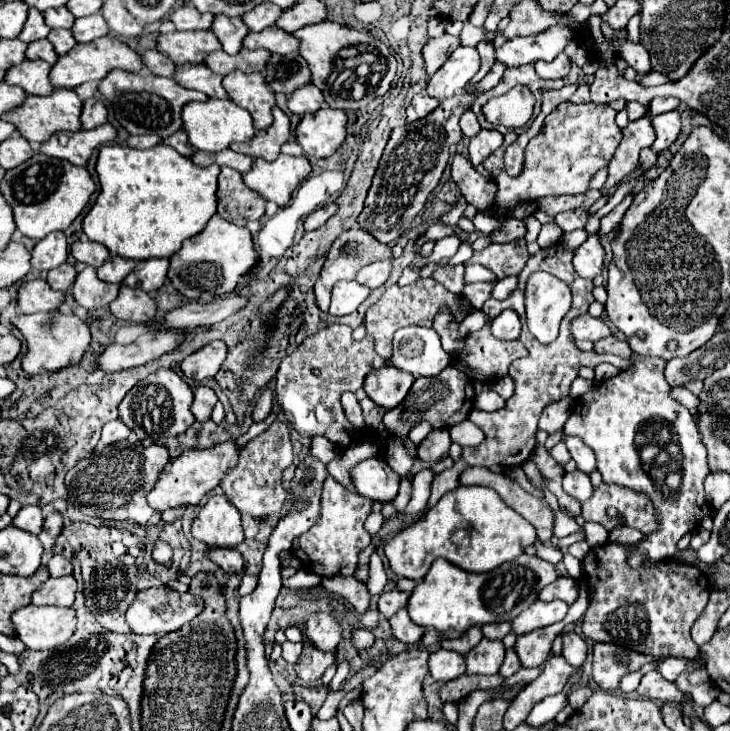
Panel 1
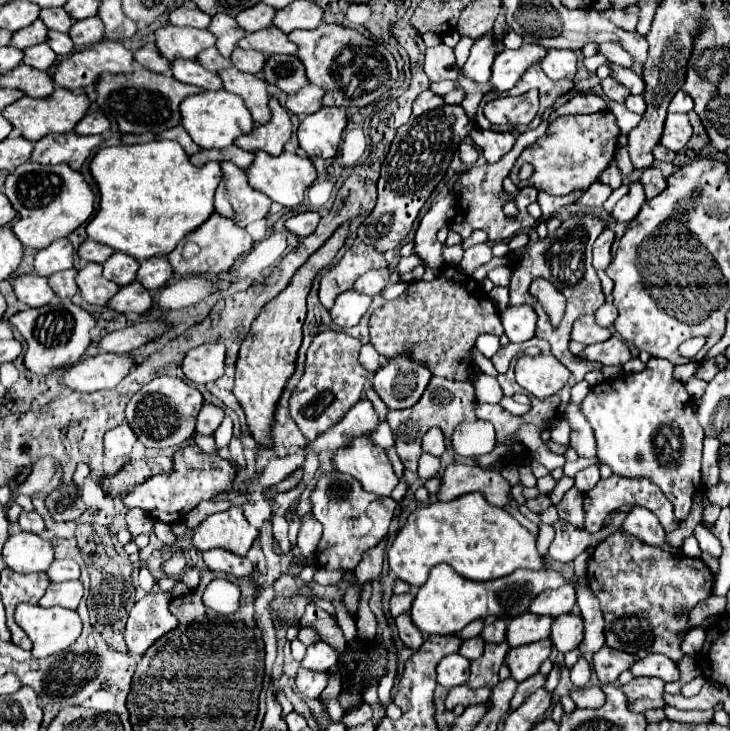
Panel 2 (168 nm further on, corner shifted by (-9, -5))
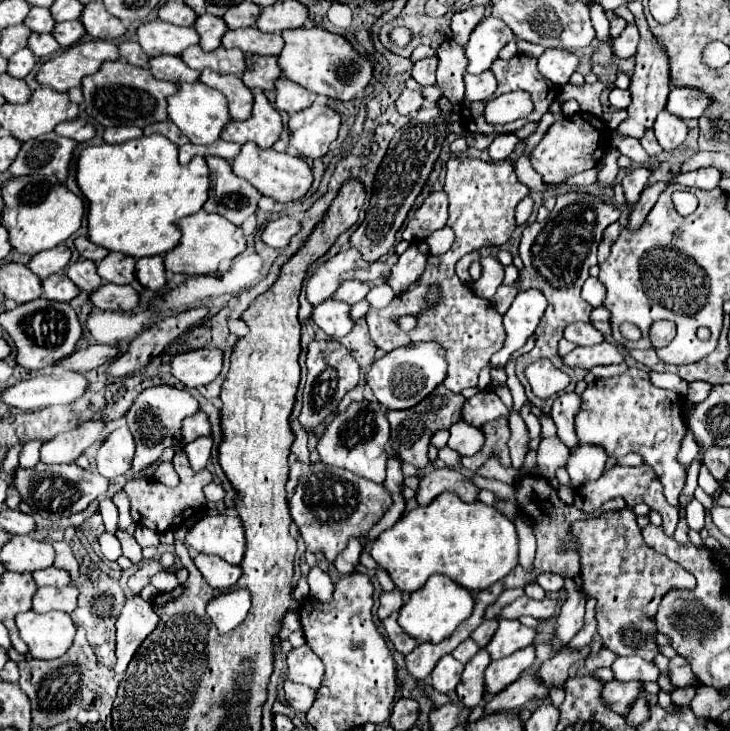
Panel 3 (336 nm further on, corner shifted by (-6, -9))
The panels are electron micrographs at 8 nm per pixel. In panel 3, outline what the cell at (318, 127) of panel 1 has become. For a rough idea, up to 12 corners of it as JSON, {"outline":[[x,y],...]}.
{"outline":[[310,105],[288,121],[300,157],[324,157],[340,129],[328,105]]}

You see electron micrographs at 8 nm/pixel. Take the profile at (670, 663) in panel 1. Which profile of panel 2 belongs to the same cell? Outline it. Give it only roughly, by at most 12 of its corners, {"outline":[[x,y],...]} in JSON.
{"outline":[[665,655],[637,659],[631,673],[679,681],[677,663]]}

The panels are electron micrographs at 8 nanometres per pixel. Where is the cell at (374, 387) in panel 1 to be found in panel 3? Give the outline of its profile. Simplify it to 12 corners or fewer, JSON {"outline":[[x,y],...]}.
{"outline":[[416,343],[376,359],[366,383],[410,409],[446,379],[444,349]]}

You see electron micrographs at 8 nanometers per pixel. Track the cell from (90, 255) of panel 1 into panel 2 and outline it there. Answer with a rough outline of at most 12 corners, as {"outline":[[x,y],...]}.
{"outline":[[87,239],[79,247],[79,257],[105,263],[113,249]]}

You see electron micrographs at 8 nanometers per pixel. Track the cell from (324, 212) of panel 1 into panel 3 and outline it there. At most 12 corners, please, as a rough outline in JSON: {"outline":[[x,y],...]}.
{"outline":[[292,217],[266,223],[260,239],[268,247],[282,249],[300,231]]}

